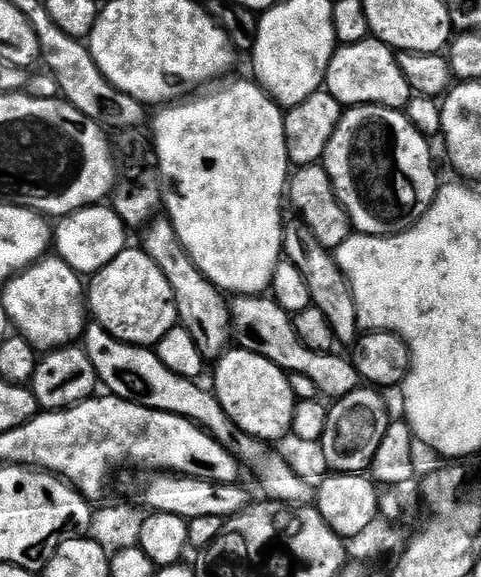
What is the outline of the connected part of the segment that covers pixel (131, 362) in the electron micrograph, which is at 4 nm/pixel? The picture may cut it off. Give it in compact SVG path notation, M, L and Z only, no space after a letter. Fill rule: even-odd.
M93 322L86 325L82 347L88 354L88 360L96 370L101 385L104 388L106 386L105 389L111 395L124 398L125 401L146 405L152 409L159 409L162 412L185 416L187 420L192 420L199 427L205 428L243 469L250 470L262 492L260 494L265 499L288 504L291 507L309 507L315 501L315 487L309 481L298 476L273 445L240 430L228 418L228 414L224 413L224 408L220 406L213 391L200 388L197 381L172 374L160 362L157 351L143 345L126 344Z

